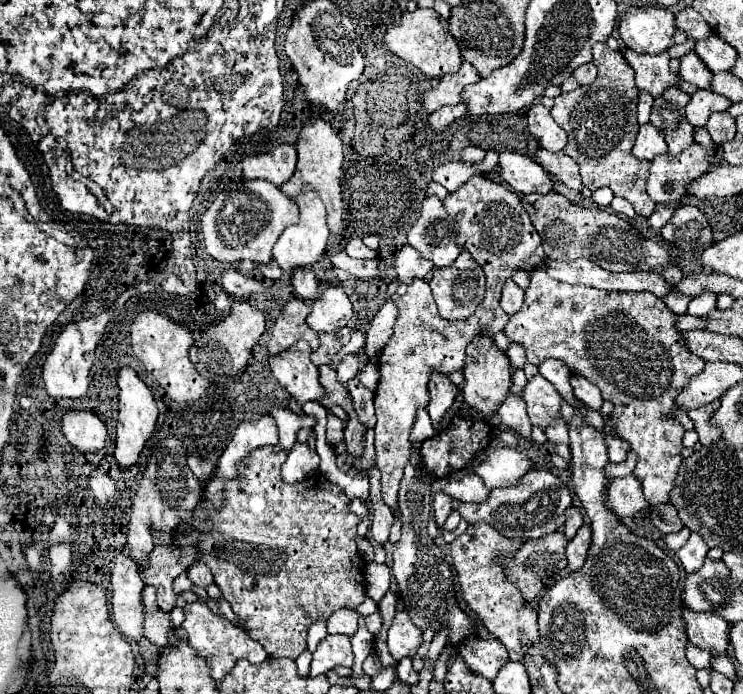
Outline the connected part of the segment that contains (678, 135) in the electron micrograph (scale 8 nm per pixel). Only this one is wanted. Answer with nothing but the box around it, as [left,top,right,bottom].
[649,85,695,155]

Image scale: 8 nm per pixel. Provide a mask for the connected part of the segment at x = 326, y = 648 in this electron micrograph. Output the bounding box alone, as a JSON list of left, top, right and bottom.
[311,635,353,675]

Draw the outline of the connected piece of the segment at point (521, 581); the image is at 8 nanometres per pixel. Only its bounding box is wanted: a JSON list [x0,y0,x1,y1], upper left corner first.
[503,531,569,603]

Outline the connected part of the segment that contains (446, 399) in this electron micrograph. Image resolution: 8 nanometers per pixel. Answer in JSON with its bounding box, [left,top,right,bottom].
[427,371,457,421]

